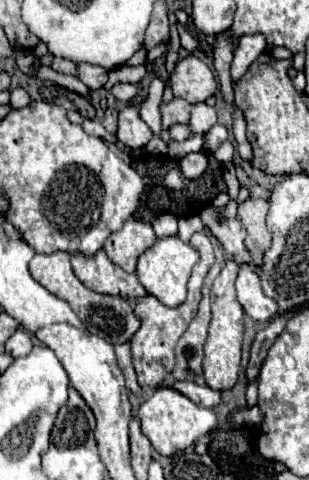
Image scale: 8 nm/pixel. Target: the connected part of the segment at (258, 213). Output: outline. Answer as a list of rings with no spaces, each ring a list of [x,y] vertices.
[[[254,198],[238,204],[238,216],[246,230],[246,248],[250,250],[256,266],[262,264],[262,256],[272,242],[270,232],[266,228],[268,208],[270,206],[266,200],[254,200]]]

